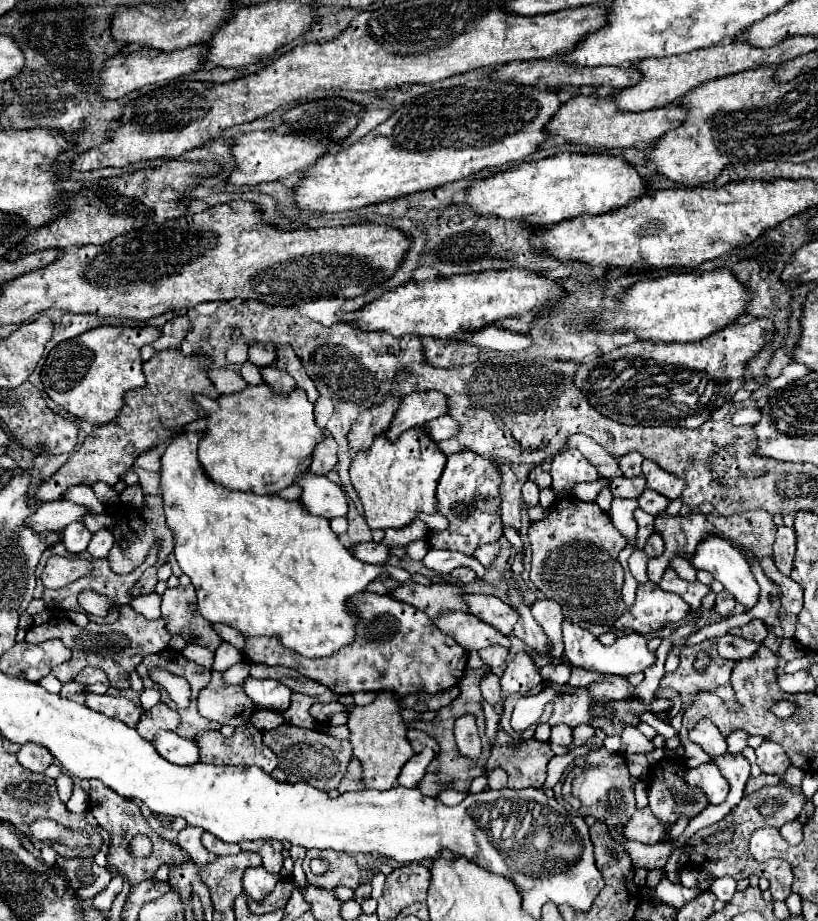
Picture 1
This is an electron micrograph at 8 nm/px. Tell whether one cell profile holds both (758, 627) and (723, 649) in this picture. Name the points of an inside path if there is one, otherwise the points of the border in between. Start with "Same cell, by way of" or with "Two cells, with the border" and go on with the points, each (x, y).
Two cells, with the border (730, 633), (733, 636), (740, 636), (745, 640), (750, 640), (758, 644), (761, 644)

